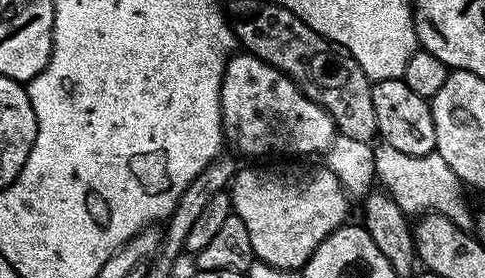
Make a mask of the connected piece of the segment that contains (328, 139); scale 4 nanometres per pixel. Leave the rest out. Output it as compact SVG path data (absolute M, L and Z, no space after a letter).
M235 53L226 61L222 74L222 129L224 139L242 155L322 155L329 152L336 138L334 118L312 101L280 69L249 53Z

